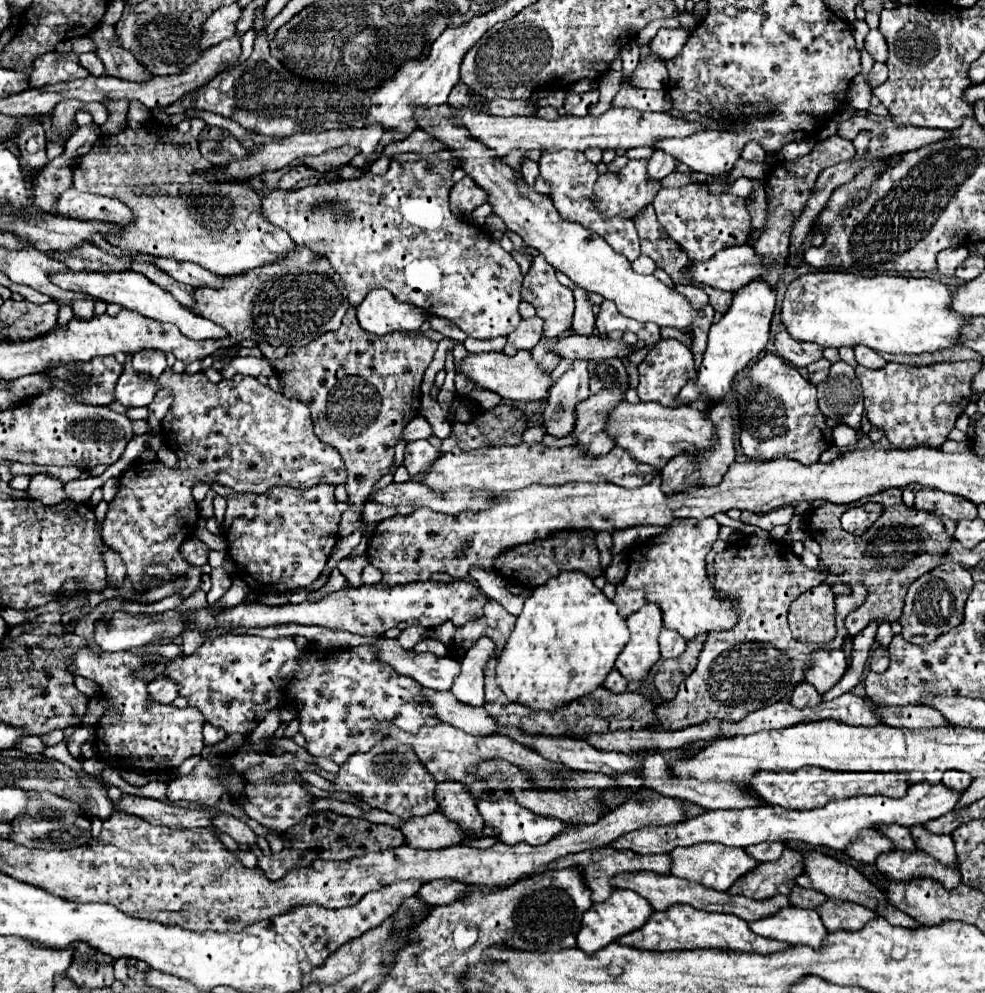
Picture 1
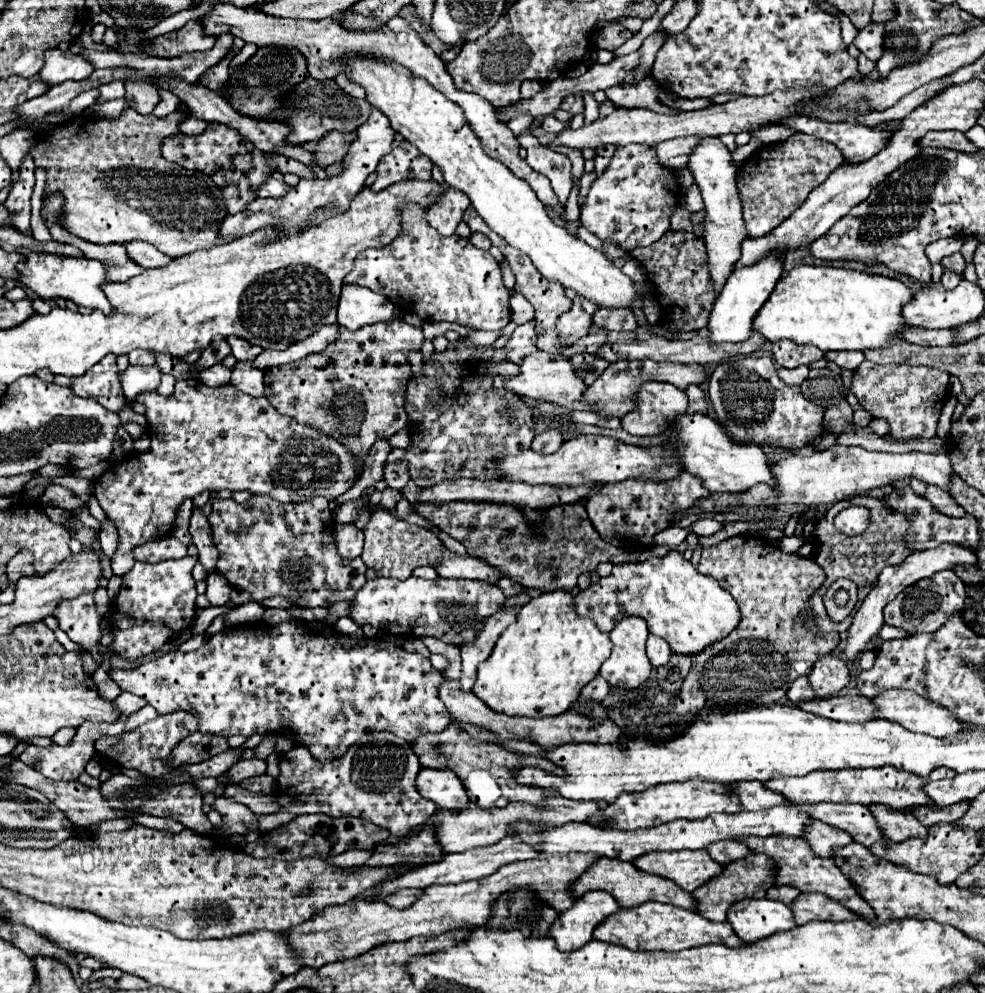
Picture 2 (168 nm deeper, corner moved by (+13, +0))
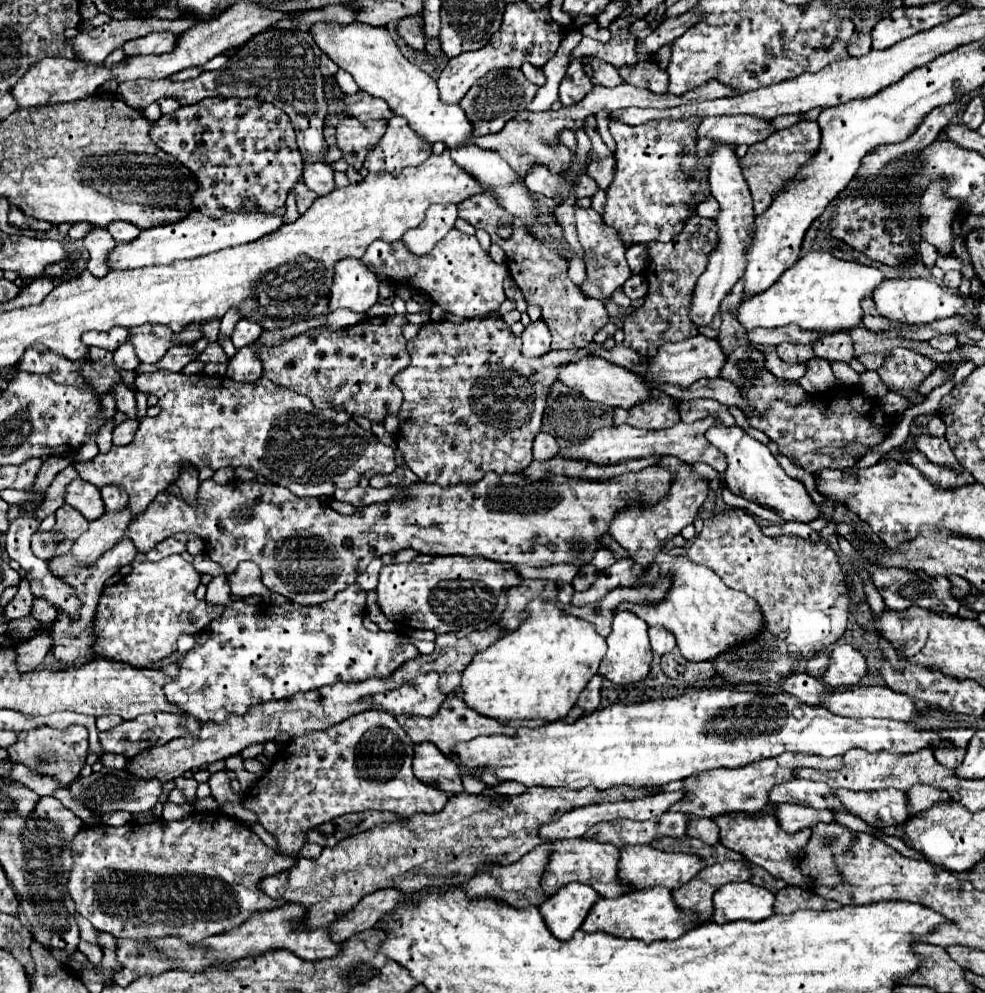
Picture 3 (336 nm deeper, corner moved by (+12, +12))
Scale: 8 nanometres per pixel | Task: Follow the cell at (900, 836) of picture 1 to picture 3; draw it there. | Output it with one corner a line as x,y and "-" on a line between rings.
791,780
785,784
779,784
773,788
773,794
769,794
769,800
773,804
777,802
791,802
811,808
827,808
827,810
845,810
843,804
833,796
829,786
823,782
811,782
811,780

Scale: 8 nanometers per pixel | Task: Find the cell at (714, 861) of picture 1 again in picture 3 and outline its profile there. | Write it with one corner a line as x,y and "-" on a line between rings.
649,844
641,846
625,846
621,848
619,864
617,864
617,876
619,882
629,886
629,888
649,888
649,886
665,886
669,890
681,888
687,884
705,864
697,860
697,856
677,856
677,854
667,854
661,850
651,848

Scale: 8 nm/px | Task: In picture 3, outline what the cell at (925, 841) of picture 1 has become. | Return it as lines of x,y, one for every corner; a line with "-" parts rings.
835,788
833,794
839,798
839,802
845,808
849,808
847,812
861,818
869,826
885,828
885,826
905,824
909,820
905,792
897,788
869,790
869,792
853,792
853,790

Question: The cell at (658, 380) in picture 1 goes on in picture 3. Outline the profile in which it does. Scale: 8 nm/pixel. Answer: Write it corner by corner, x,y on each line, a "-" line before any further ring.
653,390
653,400
639,404
637,408
631,410
615,410
613,424
621,426
635,426
635,428
647,428
647,430
657,430
657,428
669,428
679,422
679,410
675,408
675,400
671,396
665,396
659,390

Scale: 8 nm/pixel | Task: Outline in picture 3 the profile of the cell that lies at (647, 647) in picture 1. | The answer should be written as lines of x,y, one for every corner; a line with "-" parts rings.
617,612
613,620
613,630
607,636
607,654
601,662
599,674
613,684
633,684
639,680
645,680
649,674
649,666
653,660
653,652
649,646
649,636
647,636
647,624
635,616
633,612

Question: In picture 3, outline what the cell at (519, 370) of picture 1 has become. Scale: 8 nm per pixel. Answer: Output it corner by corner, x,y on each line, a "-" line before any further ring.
581,360
577,364
565,364
561,368
559,380
567,384
569,388
577,390
583,394
587,400
595,400
601,404
607,404
611,408
623,406
623,408
633,408
637,404
647,402
651,396
651,388
645,384
645,380
633,372
625,372
625,368
617,368
615,364
609,364
607,360

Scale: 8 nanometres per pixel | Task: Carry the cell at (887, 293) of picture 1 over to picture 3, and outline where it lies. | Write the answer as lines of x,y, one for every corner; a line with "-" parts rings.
809,252
799,258
795,266
785,270
767,292
745,298
731,314
743,324
745,330
777,328
783,324
799,324
801,328
817,332
843,332
861,322
861,300
885,280
883,272
875,266
839,260
827,252

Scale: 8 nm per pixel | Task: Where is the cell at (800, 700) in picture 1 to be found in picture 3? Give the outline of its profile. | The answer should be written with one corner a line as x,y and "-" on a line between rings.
821,650
821,652
817,652
817,654
807,662
807,674
819,678
819,676
825,674
827,666
829,666
829,652
827,652
827,650

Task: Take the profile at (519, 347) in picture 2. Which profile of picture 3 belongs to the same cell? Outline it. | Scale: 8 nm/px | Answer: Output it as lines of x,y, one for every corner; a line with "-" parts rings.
543,320
533,322
525,328
523,336
523,356
543,356
551,350
551,334
549,328
543,324

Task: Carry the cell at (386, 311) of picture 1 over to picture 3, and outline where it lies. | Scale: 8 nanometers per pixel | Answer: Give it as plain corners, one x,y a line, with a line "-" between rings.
345,258
335,264
333,286
329,294
329,310
347,308
351,312
367,312
377,302
379,278
369,272
357,258

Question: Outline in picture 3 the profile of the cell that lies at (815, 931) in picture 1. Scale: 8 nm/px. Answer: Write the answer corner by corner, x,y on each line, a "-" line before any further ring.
735,882
725,884
713,896
713,916
711,920
717,924
735,922
735,920
751,920
759,922
773,914
775,896
751,882

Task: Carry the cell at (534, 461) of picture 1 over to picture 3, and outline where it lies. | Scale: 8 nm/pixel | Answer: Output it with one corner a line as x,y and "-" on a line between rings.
713,416
701,418
693,424
675,424
671,428
665,430
643,430
643,428
633,428
633,426
619,426
619,428
603,428
597,430
591,438
587,438
585,442
571,446
567,450
561,450
559,456
573,456
579,460
589,460
595,464
617,464
619,460
631,460
631,458
643,458
643,456
677,456
681,462
685,464
695,464
695,462
707,462
711,468
715,468
717,472
725,472
727,462
725,456
721,456
721,452
717,448
713,448
707,440
705,440
705,432
713,426

